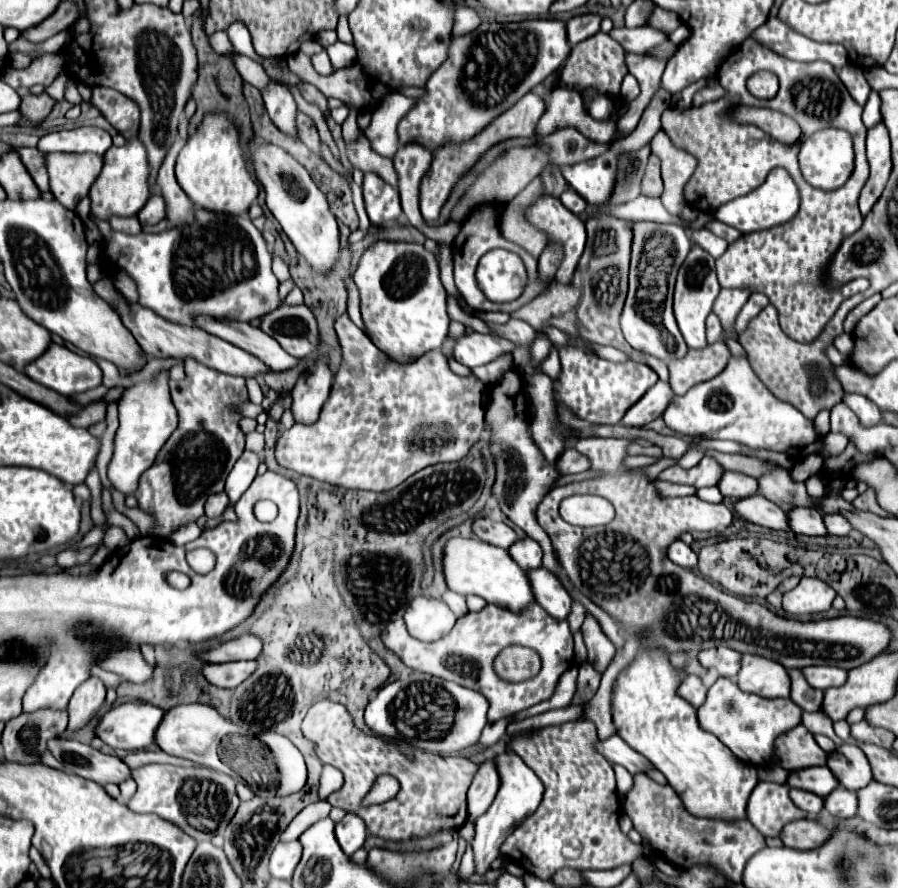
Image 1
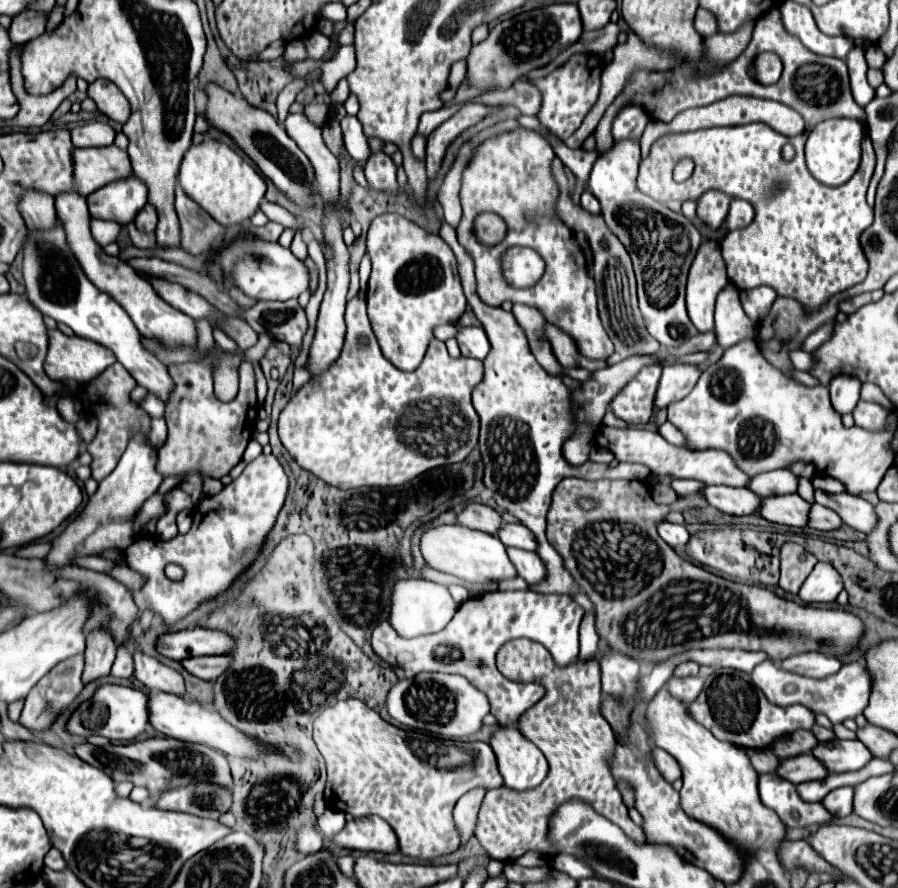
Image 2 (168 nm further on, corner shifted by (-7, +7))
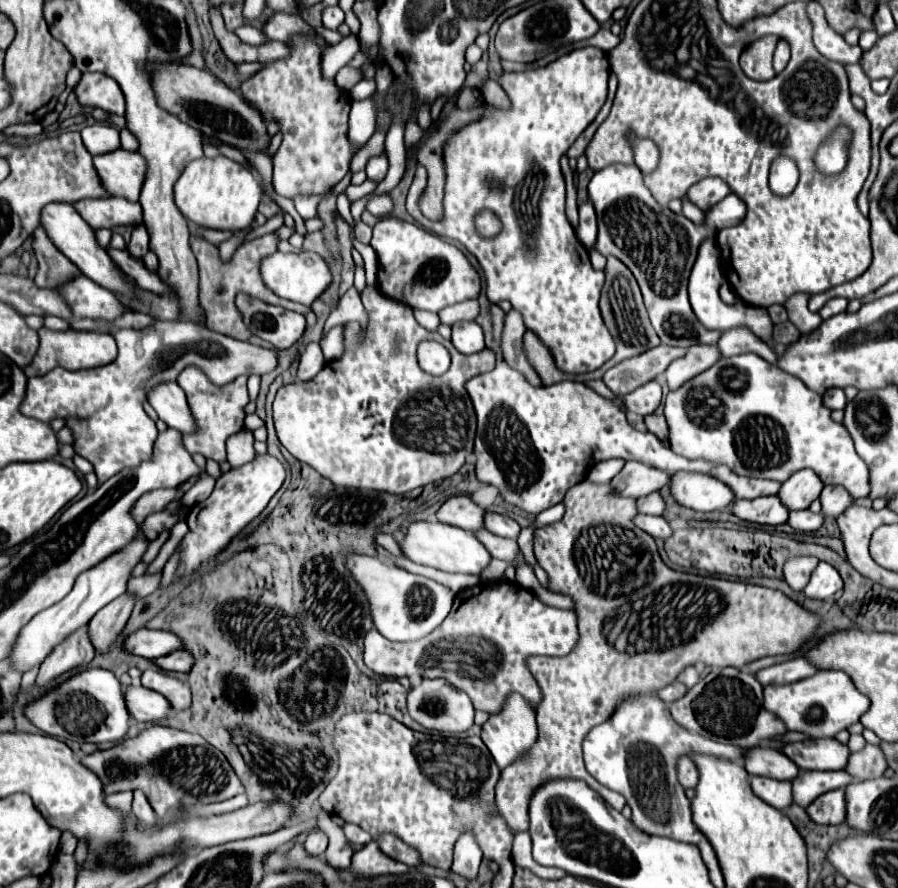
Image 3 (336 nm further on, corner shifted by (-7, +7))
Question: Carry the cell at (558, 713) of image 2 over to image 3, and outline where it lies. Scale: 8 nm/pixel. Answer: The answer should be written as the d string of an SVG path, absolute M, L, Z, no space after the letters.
M583 480L565 494L563 502L567 508L565 516L559 522L547 524L533 532L533 554L537 564L547 572L549 590L573 600L579 640L577 648L573 648L569 656L533 656L527 662L543 692L541 704L537 704L539 738L533 744L533 750L517 760L517 764L509 764L509 768L501 772L495 788L497 810L513 832L529 830L529 798L539 784L551 778L581 778L615 810L625 806L625 798L619 792L605 788L587 774L581 752L581 742L587 732L593 726L609 720L609 716L613 716L613 708L617 708L625 696L653 694L675 682L687 666L695 666L697 662L719 668L743 668L745 664L763 656L799 652L801 644L813 636L813 630L819 624L815 614L803 610L779 590L735 580L685 574L667 568L657 554L655 540L633 524L633 516L637 514L635 500L611 496L609 484L597 486Z

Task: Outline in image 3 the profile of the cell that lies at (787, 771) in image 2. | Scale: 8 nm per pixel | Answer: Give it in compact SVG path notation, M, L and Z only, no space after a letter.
M749 748L745 750L745 770L753 776L769 776L775 780L793 780L799 774L799 768L773 748Z

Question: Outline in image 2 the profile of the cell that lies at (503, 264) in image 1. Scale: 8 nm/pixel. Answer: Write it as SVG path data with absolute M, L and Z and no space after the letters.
M507 248L501 258L503 278L513 288L527 288L535 284L545 270L545 262L531 248Z

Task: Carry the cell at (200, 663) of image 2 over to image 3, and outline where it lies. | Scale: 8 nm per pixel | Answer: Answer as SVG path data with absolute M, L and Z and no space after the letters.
M177 650L171 652L169 656L159 656L153 660L155 666L163 668L163 670L177 670L177 672L189 672L189 668L193 666L193 658L189 652L185 650Z

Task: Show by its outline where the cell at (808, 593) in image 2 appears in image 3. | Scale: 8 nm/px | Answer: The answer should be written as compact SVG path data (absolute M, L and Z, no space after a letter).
M819 562L819 566L813 570L811 580L803 592L807 598L829 600L841 588L843 588L843 580L841 580L839 572L831 564Z

